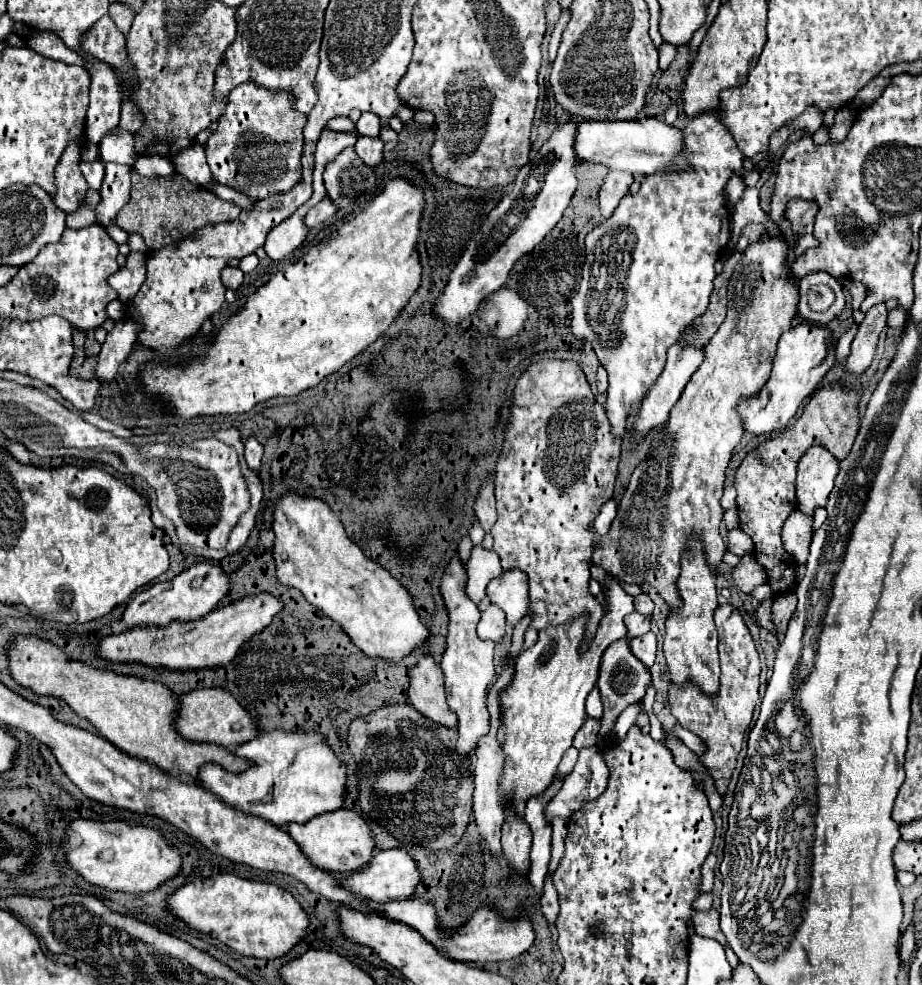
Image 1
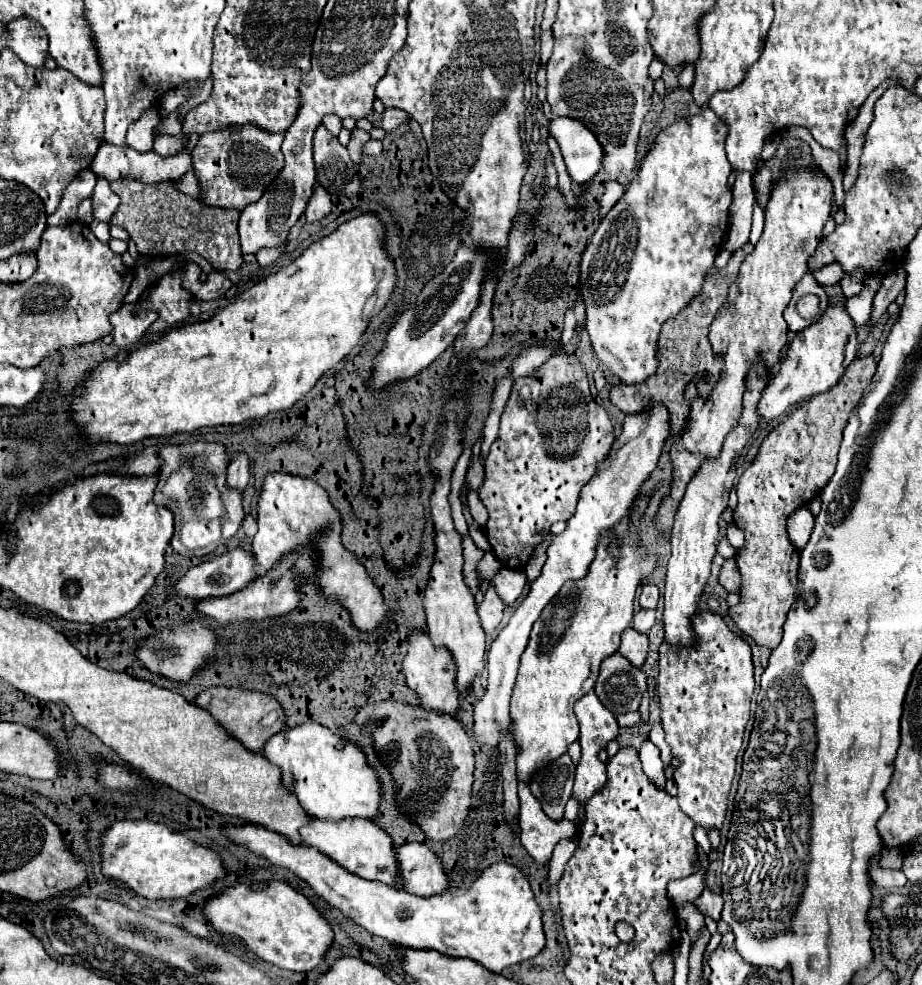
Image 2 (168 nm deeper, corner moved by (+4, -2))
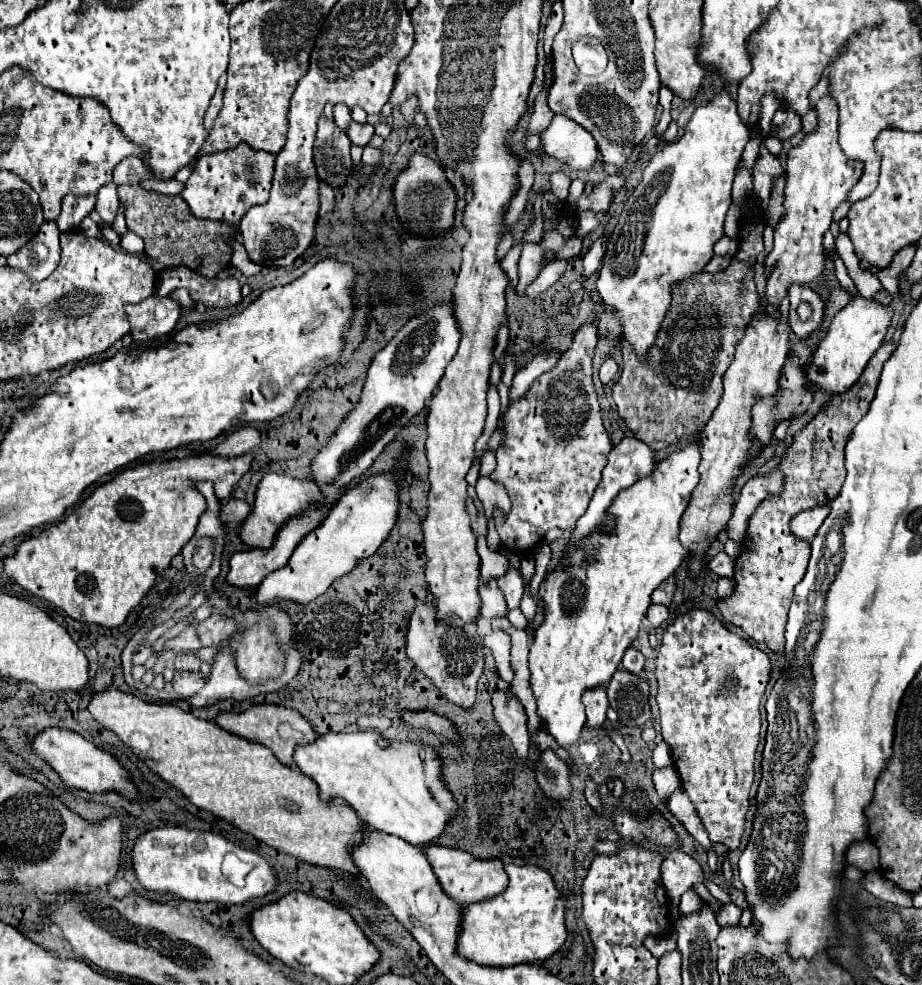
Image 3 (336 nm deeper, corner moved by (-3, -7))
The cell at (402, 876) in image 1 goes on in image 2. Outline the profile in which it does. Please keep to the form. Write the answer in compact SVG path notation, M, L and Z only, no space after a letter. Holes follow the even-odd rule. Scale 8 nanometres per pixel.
M407 843L397 849L401 885L413 895L431 897L449 887L441 859L425 843Z

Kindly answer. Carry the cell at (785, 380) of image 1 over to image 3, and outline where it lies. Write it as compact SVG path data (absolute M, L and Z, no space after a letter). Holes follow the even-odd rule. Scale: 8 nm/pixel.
M860 296L852 298L852 304L846 304L842 310L836 312L836 316L830 320L826 336L818 340L818 346L806 368L808 382L830 394L848 392L864 372L870 356L884 342L884 334L890 326L890 316L890 310L882 308L876 300L866 300Z

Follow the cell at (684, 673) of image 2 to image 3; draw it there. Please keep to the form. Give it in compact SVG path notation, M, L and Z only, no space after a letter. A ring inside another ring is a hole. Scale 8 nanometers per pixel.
M692 608L680 614L666 628L662 646L656 654L656 678L662 738L672 748L682 788L694 804L710 840L722 842L734 850L740 844L750 784L754 780L754 754L760 734L760 700L770 678L770 660L762 650L730 632L714 614Z

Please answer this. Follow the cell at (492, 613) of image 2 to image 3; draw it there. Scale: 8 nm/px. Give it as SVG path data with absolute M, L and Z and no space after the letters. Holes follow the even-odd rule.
M510 568L504 576L500 576L498 580L498 588L502 590L504 598L506 598L506 606L508 610L514 610L520 606L522 600L522 592L524 592L524 584L522 584L522 576L518 570Z

